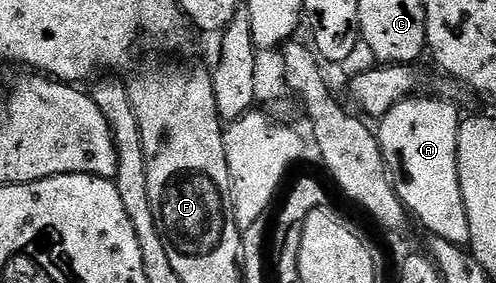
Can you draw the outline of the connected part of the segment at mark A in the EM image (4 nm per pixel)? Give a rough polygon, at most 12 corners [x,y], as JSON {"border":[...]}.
{"border":[[419,94],[379,121],[399,201],[430,235],[470,241],[461,115]]}

